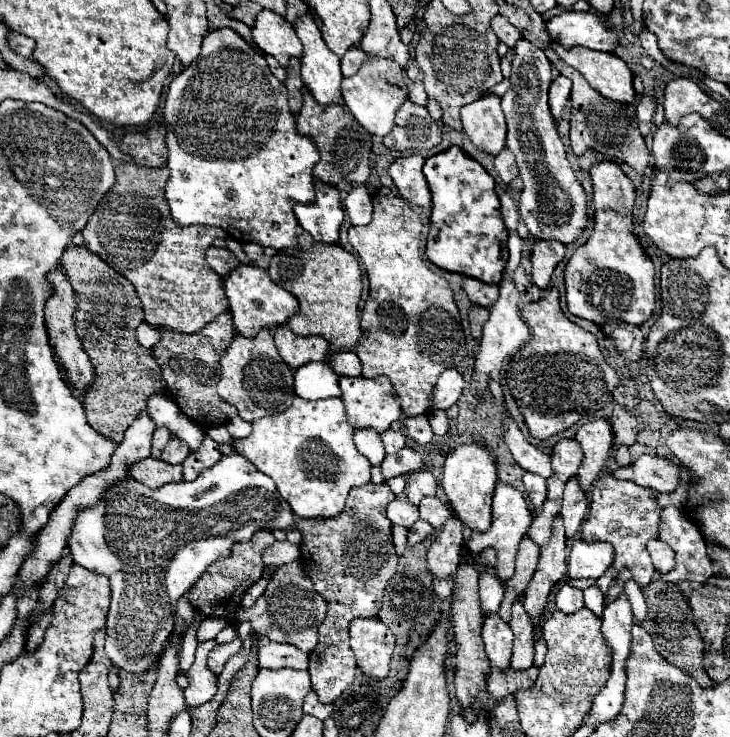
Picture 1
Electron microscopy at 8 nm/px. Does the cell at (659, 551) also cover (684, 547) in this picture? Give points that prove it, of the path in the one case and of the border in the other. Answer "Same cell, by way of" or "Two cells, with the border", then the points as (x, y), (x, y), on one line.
Two cells, with the border (658, 539), (662, 540), (663, 542), (667, 542), (671, 546), (671, 549), (675, 552), (674, 569), (671, 572), (668, 572), (668, 574), (660, 575)

